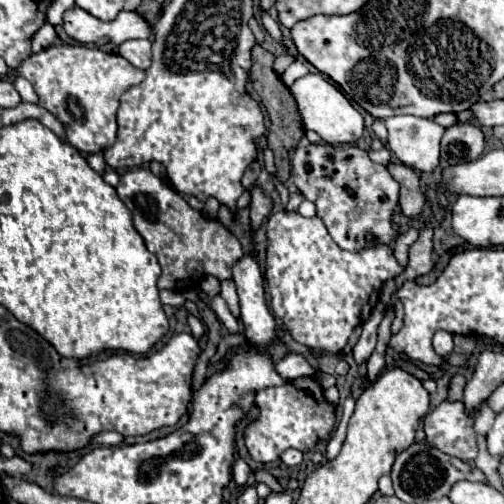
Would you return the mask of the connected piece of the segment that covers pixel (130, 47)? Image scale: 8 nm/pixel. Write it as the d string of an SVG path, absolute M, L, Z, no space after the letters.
M131 39L119 45L119 55L125 57L131 65L147 69L151 65L151 41L149 39Z

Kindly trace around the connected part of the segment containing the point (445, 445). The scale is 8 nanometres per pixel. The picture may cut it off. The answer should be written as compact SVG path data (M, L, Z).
M443 401L423 419L427 443L439 451L471 461L477 457L477 443L473 431L473 415L465 411L463 403Z

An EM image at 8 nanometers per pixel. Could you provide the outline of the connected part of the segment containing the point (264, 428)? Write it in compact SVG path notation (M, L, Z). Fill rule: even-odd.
M315 375L297 377L281 387L267 387L255 395L255 405L259 407L259 417L243 429L243 439L251 459L257 463L277 461L289 447L303 453L313 451L319 441L327 441L333 433L335 405L325 399Z

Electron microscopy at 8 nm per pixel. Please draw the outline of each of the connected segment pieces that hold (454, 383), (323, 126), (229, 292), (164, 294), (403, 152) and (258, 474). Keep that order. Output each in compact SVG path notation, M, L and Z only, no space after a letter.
M453 375L449 381L449 391L447 391L447 399L449 401L461 401L461 393L465 387L465 377L463 375Z
M309 73L309 75L301 77L301 79L297 79L289 89L291 89L291 93L293 93L295 101L297 101L297 107L299 107L305 129L317 131L325 143L343 145L343 143L355 143L361 137L361 133L363 133L363 117L361 117L361 113L323 75Z
M232 279L221 282L220 295L225 299L231 313L238 320L240 315L239 298Z
M165 289L159 293L159 299L165 305L173 305L173 307L183 307L183 303L185 303L185 299L183 299L181 293L177 293L177 291L165 291Z
M395 115L385 119L389 131L389 149L411 169L433 171L439 165L439 141L443 127L433 119Z
M265 469L255 471L255 479L257 479L257 483L267 483L267 485L271 487L271 491L281 491L279 481L277 481L269 471L265 471Z

